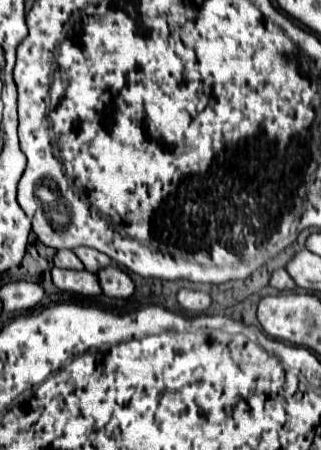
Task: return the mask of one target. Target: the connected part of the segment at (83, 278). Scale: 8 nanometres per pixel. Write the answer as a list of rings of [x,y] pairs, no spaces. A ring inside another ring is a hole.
[[[53,268],[53,284],[59,290],[67,290],[67,292],[77,292],[77,294],[85,294],[85,296],[99,296],[101,294],[101,284],[97,274],[89,272],[89,270],[65,270],[65,268]]]

